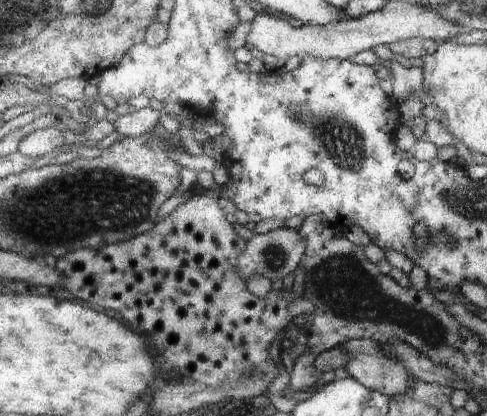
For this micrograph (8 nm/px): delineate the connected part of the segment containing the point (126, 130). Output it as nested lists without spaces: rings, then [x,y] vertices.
[[[151,107],[143,109],[130,109],[119,117],[111,116],[116,130],[127,137],[140,137],[147,135],[149,130],[155,128],[155,124],[164,122],[165,116]]]

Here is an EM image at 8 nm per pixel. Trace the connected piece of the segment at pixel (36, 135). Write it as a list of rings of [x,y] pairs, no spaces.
[[[49,127],[28,134],[19,143],[19,152],[29,158],[36,159],[65,145],[66,138],[64,137],[64,132],[57,128]]]

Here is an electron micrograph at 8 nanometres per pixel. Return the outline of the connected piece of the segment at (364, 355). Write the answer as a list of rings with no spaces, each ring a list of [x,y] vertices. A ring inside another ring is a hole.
[[[353,339],[339,347],[348,354],[344,369],[359,384],[388,397],[407,392],[410,374],[399,361],[386,355],[379,343]]]

